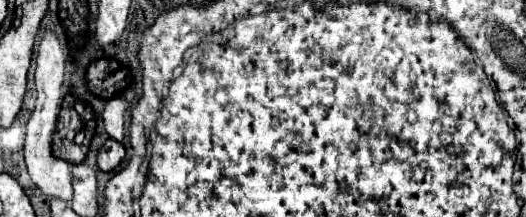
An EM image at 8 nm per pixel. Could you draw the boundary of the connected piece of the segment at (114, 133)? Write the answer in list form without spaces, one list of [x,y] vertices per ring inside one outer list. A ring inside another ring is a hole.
[[[114,97],[106,103],[104,107],[104,125],[106,125],[106,133],[116,139],[116,141],[124,141],[124,121],[126,121],[126,109],[128,109],[128,101],[124,97]]]

